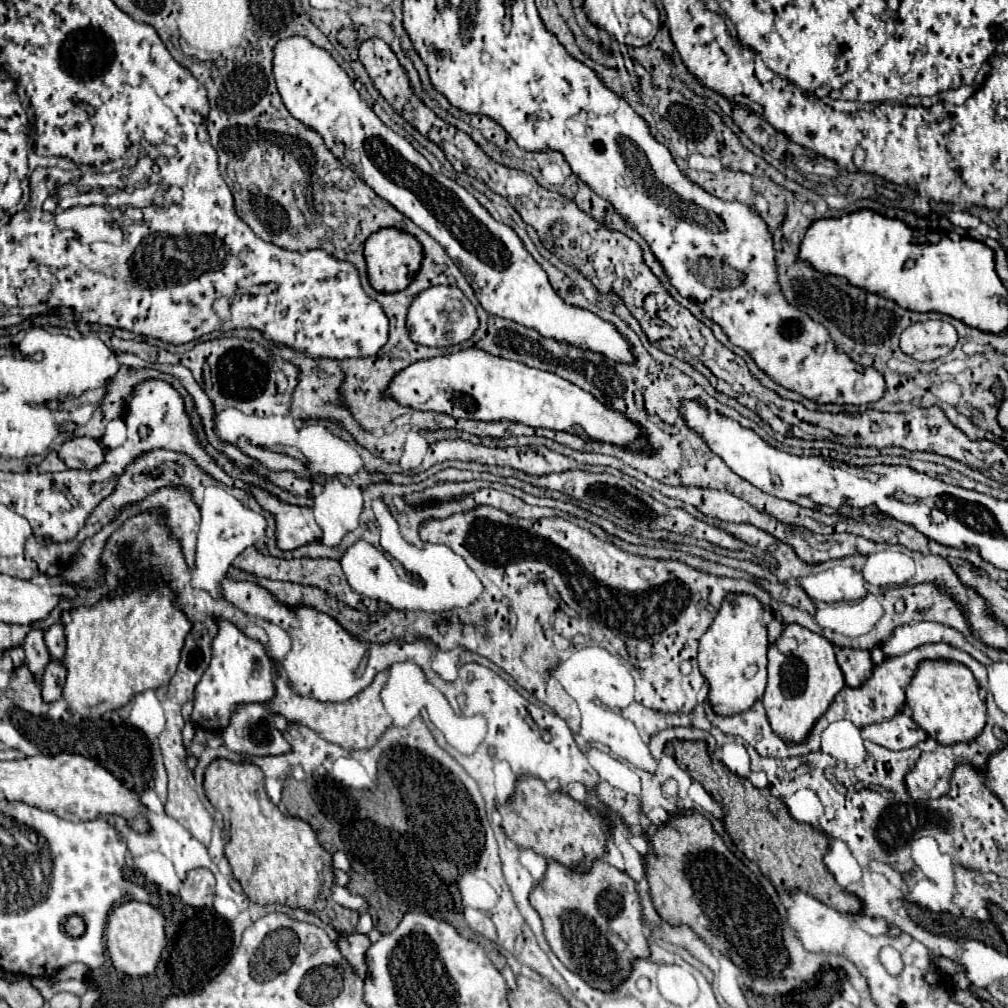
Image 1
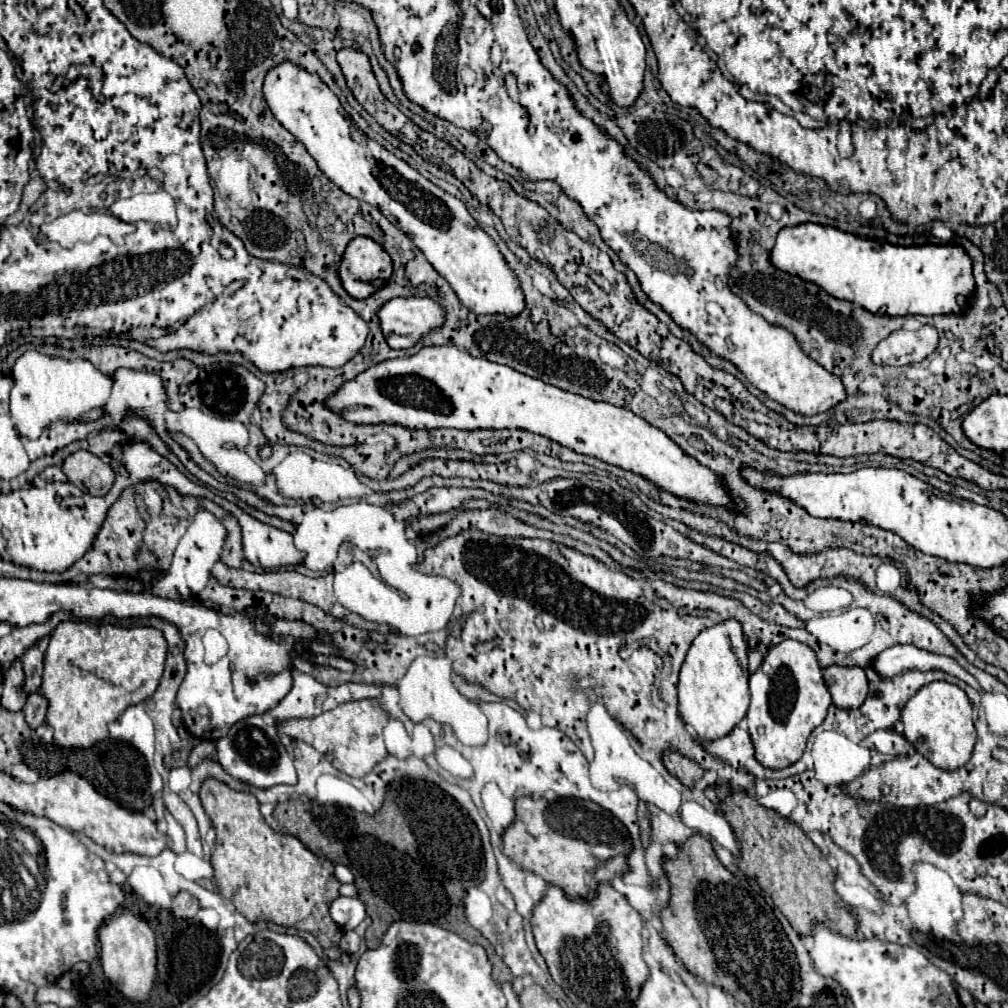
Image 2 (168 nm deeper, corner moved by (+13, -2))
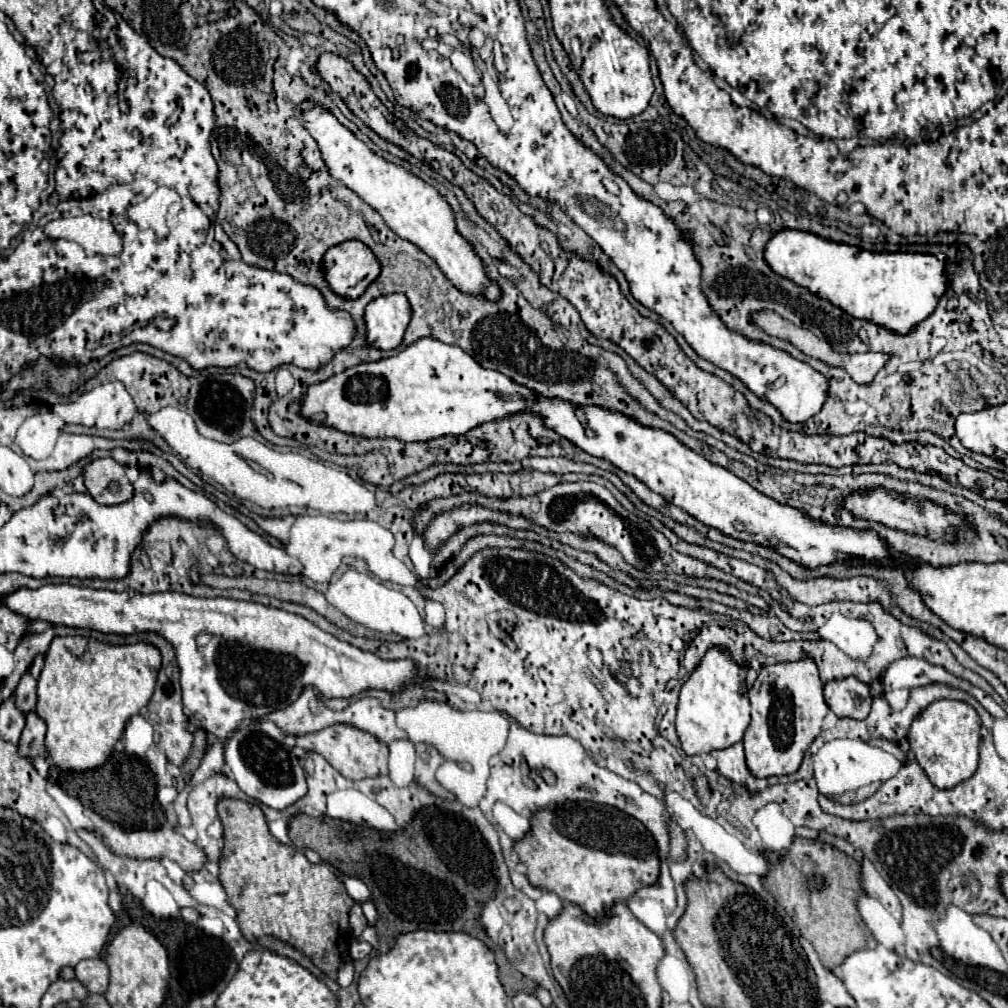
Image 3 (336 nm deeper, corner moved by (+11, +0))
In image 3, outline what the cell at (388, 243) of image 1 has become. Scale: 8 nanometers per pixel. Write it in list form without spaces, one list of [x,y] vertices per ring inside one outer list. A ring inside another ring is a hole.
[[[348,240],[326,250],[326,256],[322,256],[322,272],[334,294],[354,300],[378,278],[380,264],[366,244]]]

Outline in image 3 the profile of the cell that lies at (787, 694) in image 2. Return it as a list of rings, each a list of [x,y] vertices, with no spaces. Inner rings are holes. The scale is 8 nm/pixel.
[[[812,658],[764,666],[750,694],[750,726],[744,734],[744,754],[750,774],[756,778],[792,774],[800,768],[804,752],[822,730],[828,706],[822,696],[822,682]]]

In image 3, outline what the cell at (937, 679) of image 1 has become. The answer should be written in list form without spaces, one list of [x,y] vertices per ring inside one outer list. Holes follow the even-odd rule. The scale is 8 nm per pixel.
[[[956,700],[932,702],[912,722],[908,740],[916,762],[922,766],[928,780],[940,790],[954,788],[956,784],[968,780],[978,768],[980,718],[976,710],[964,702],[956,702]]]

